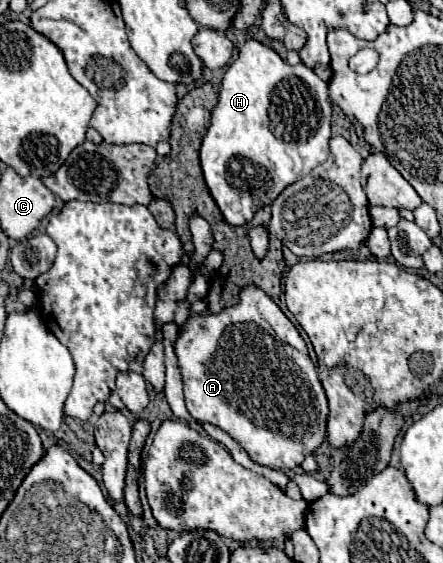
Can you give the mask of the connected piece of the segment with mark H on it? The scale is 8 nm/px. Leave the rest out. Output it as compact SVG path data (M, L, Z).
M247 39L221 81L219 101L213 107L209 127L201 143L201 169L205 183L227 223L245 225L253 219L259 207L271 203L287 185L303 179L327 159L331 107L329 85L321 81L313 69L303 63L293 67L281 59L273 47L257 39Z

